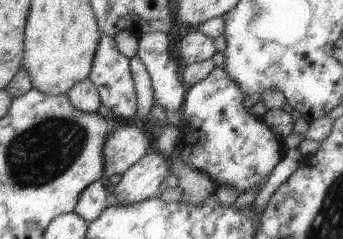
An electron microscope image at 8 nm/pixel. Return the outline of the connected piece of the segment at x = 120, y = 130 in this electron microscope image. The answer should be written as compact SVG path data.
M100 103L96 112L114 124L114 130L110 131L102 146L102 176L122 174L147 152L149 140L139 128L130 126L129 123L115 122L111 108L104 104Z

